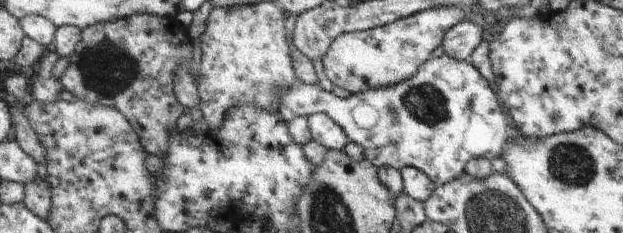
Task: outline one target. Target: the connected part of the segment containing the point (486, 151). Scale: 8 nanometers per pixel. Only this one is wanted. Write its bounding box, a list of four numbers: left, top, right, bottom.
[283,54,539,188]

